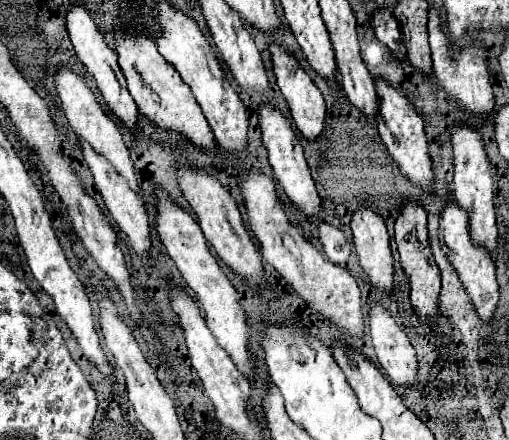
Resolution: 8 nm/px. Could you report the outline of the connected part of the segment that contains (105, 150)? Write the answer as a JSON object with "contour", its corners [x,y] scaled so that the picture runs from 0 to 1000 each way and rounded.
{"contour":[[[118,159],[114,173],[110,173],[110,200],[114,200],[114,218],[122,227],[122,245],[130,255],[130,268],[138,277],[138,286],[145,291],[145,300],[157,309],[157,318],[173,323],[181,332],[181,341],[189,341],[189,350],[204,355],[220,377],[224,386],[244,400],[244,409],[251,409],[251,418],[259,423],[259,432],[267,432],[267,441],[275,441],[275,455],[287,464],[283,455],[283,441],[275,432],[275,418],[271,418],[271,400],[267,400],[267,382],[263,382],[263,368],[255,359],[255,336],[240,309],[240,300],[232,295],[228,277],[220,273],[220,264],[212,255],[200,250],[200,241],[189,232],[189,218],[181,214],[181,205],[169,195],[169,186],[149,173],[145,164],[138,159]]]}

